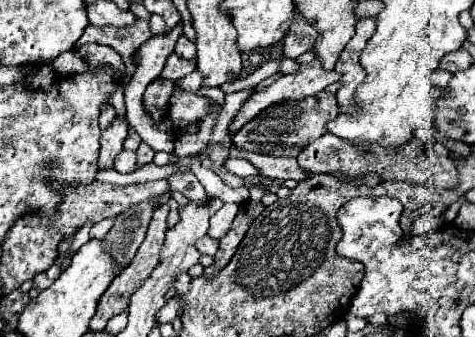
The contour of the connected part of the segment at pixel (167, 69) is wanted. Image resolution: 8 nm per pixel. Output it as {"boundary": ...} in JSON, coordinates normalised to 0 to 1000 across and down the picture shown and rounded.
{"boundary":[[[364,154],[352,172],[339,228],[371,243],[411,211],[411,205],[415,205],[411,181],[389,181],[385,169],[379,172]]]}

